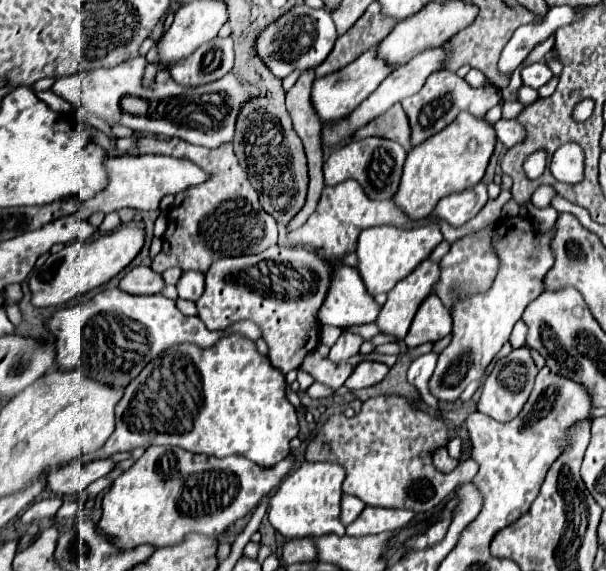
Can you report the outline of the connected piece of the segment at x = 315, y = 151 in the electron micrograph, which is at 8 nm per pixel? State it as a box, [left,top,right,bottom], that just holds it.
[286,72,326,230]

